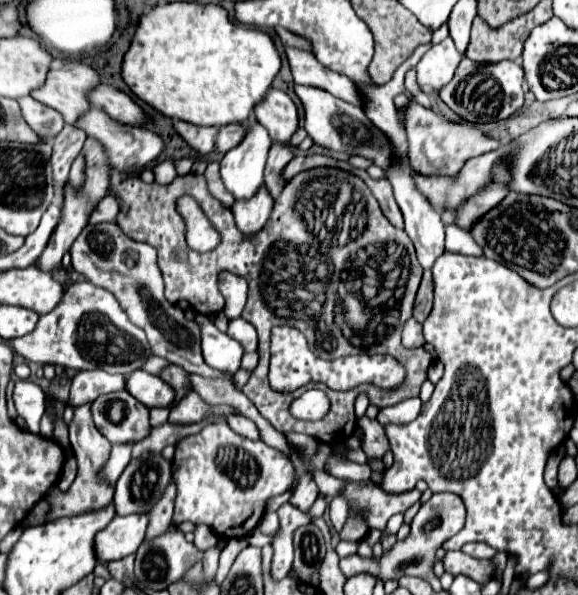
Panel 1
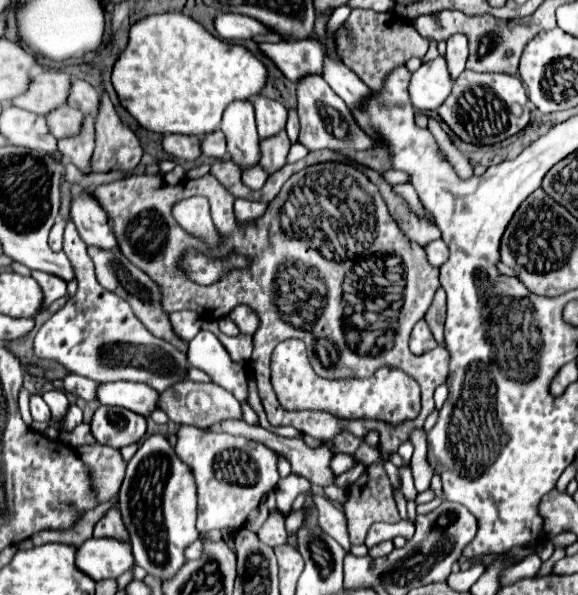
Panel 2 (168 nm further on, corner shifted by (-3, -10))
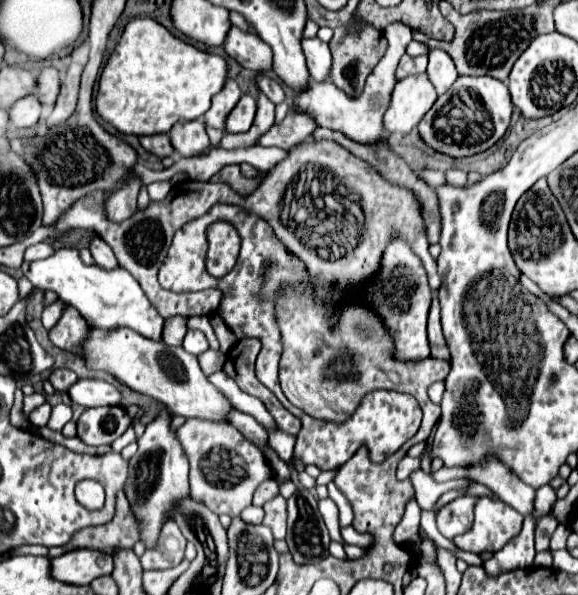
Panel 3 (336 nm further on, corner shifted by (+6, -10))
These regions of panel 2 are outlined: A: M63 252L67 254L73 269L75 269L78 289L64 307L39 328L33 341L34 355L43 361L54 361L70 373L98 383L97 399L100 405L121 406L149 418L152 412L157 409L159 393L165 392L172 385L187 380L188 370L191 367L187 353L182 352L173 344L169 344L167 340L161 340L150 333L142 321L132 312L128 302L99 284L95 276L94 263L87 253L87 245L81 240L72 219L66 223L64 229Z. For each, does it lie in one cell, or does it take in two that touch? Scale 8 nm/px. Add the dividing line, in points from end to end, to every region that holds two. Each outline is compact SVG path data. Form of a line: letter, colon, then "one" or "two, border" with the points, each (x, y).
A: two, border (98, 384), (116, 380), (135, 381), (145, 383), (158, 393)

